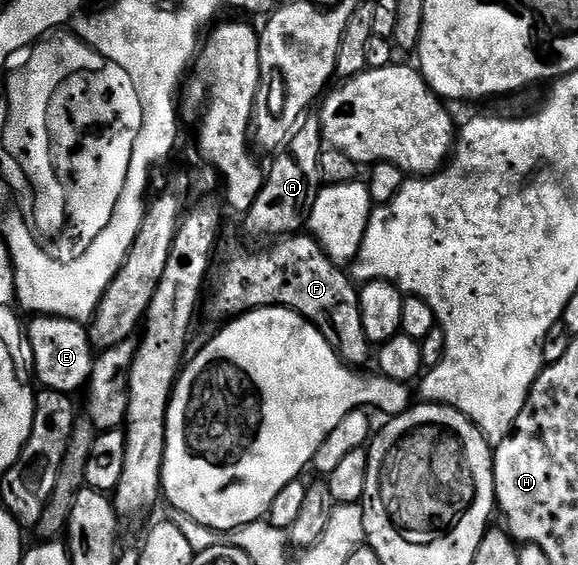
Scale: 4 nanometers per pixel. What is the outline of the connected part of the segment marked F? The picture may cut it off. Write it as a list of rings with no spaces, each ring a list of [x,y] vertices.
[[[310,233],[288,235],[272,247],[272,251],[228,253],[219,284],[211,295],[212,317],[227,321],[259,307],[287,307],[304,315],[339,352],[344,363],[359,369],[362,363],[372,362],[373,347],[365,337],[365,325],[361,325],[359,292],[352,276],[327,255]]]

